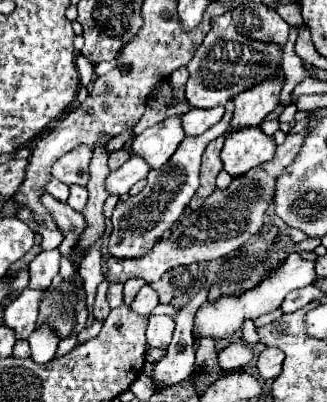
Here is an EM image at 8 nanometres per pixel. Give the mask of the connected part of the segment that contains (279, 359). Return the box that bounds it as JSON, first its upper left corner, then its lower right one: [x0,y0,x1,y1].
[258,348,284,380]

